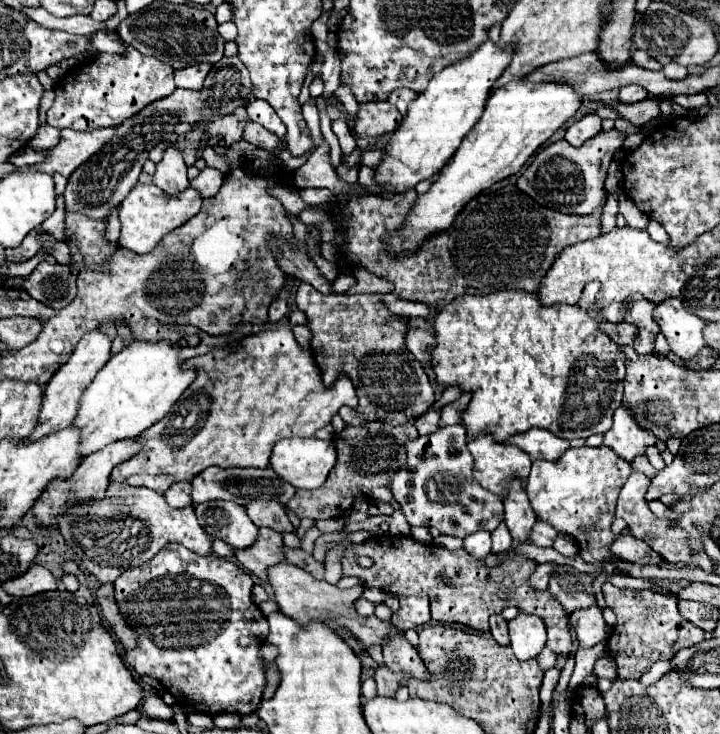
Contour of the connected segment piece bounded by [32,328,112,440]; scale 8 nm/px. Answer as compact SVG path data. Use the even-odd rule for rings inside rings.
M100 328L86 332L82 336L82 340L76 344L72 356L68 358L68 362L62 364L58 368L58 372L52 376L52 380L48 382L48 388L46 388L44 400L42 400L42 408L40 408L40 424L32 432L32 440L38 440L40 436L46 436L48 432L52 432L56 428L64 428L64 426L72 424L72 420L78 414L78 404L80 404L82 392L94 380L98 370L110 360L110 346L112 346L110 336L104 334Z

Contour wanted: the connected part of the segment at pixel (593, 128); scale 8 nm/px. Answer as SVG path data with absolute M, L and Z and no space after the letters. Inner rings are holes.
M586 114L584 118L576 120L568 130L566 130L566 140L572 146L582 146L588 138L596 136L602 130L602 120L596 114Z

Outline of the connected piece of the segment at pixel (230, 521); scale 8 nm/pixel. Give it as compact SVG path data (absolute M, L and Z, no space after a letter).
M228 500L204 502L196 510L200 526L216 538L222 538L234 548L248 548L256 540L258 528L248 518L244 506L238 506Z

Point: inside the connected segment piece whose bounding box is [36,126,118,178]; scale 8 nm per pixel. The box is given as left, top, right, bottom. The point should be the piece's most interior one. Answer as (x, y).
(75, 148)

